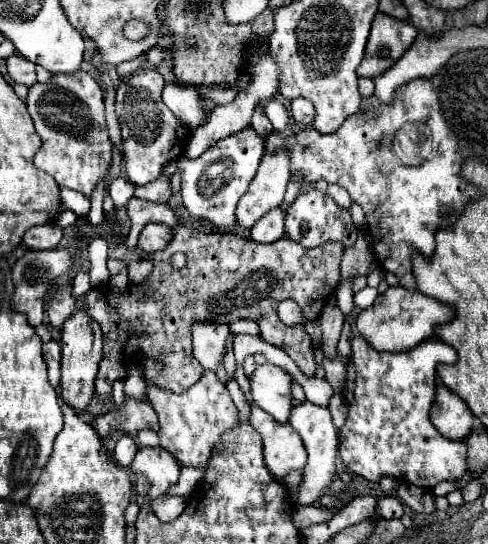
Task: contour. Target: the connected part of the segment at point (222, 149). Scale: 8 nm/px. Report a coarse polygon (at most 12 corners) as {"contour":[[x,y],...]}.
{"contour":[[253,128],[183,158],[181,196],[193,218],[235,226],[263,140]]}

